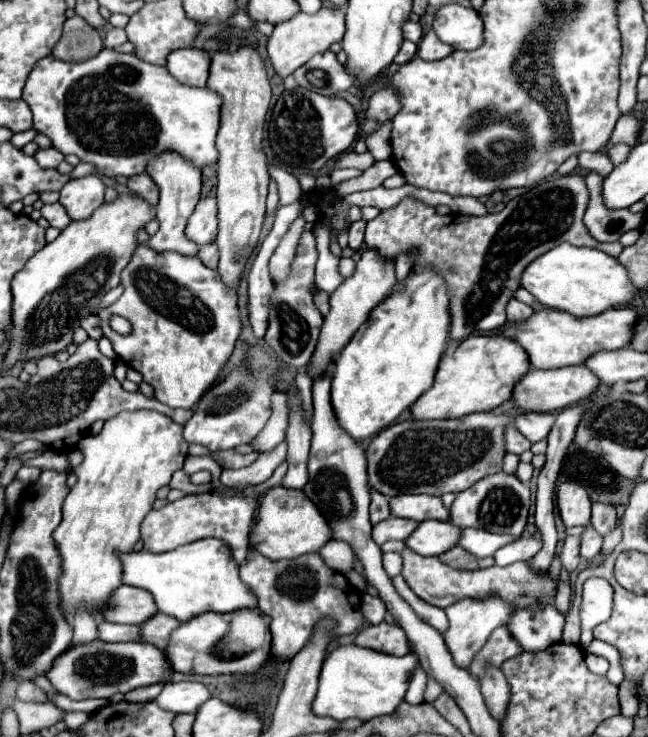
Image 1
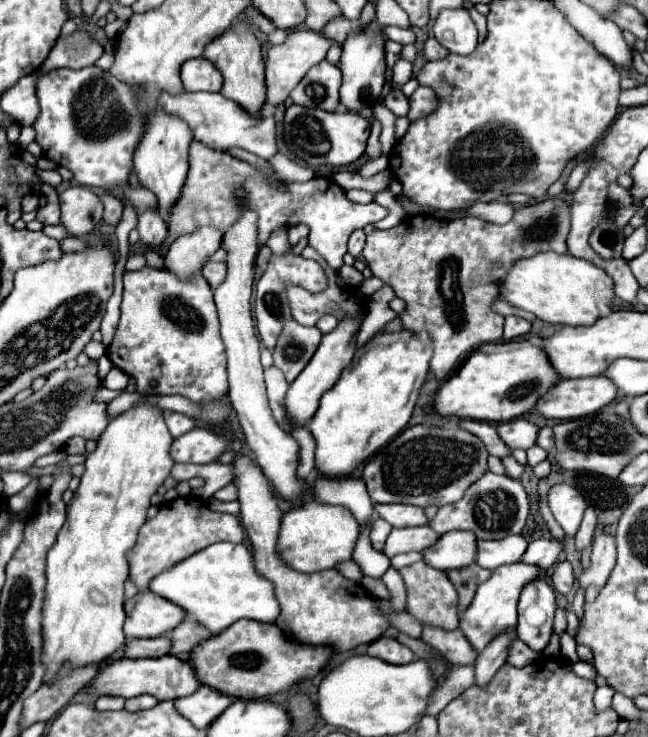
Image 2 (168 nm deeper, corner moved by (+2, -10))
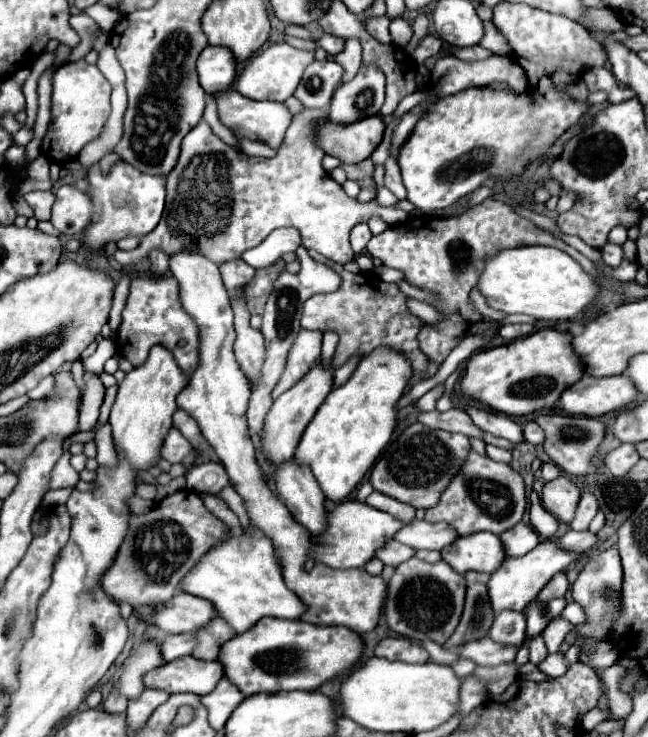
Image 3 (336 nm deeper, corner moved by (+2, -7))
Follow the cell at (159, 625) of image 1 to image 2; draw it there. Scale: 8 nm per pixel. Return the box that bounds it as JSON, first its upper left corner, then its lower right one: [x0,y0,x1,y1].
[168,618,210,660]

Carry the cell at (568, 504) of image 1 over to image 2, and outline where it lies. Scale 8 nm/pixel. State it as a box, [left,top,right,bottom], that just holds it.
[548,484,586,538]

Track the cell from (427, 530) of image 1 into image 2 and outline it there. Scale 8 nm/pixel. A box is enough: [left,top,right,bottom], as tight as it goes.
[422,530,476,568]

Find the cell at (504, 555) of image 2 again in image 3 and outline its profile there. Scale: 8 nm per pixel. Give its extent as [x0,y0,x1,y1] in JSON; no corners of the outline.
[500,521,540,557]

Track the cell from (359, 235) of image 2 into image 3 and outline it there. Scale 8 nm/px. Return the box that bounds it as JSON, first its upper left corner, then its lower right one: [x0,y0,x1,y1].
[350,223,372,255]

